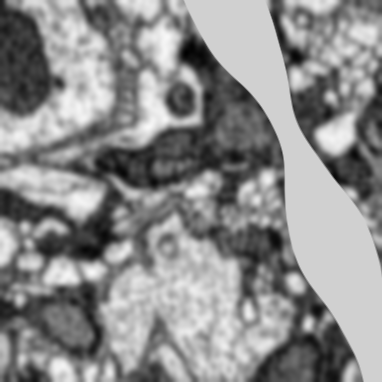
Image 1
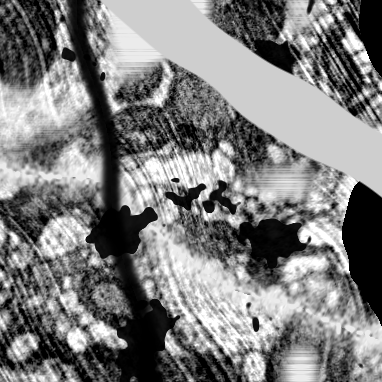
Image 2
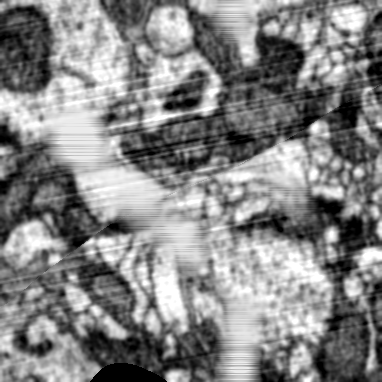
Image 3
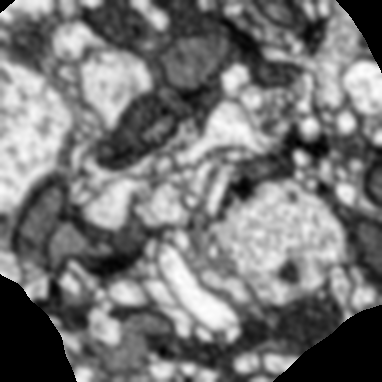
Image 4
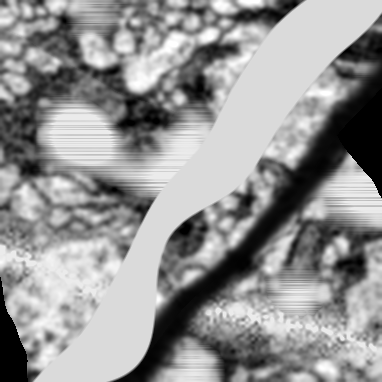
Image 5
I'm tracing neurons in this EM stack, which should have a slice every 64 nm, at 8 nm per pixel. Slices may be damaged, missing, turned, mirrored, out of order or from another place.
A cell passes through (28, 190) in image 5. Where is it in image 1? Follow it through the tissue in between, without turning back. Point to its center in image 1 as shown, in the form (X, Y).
(160, 46)

